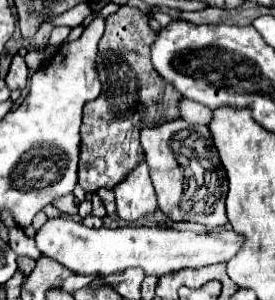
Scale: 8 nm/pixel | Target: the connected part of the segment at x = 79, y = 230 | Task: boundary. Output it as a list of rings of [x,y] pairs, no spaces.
[[[70,217],[48,219],[34,237],[38,251],[70,271],[80,275],[112,275],[130,267],[140,267],[148,275],[168,275],[180,269],[200,269],[214,263],[226,263],[238,251],[238,235],[234,231],[212,231],[204,235],[174,231],[174,229],[148,229],[148,227],[118,227],[118,229],[90,229]]]

